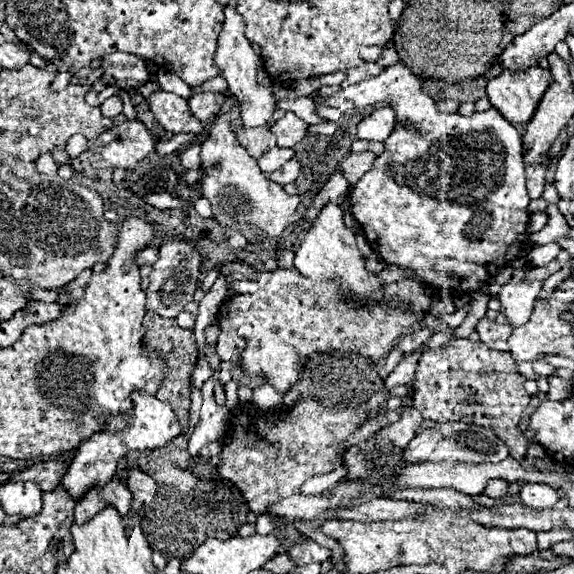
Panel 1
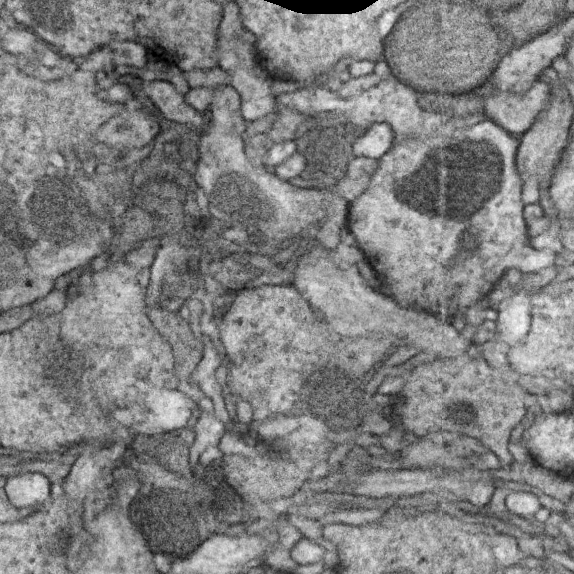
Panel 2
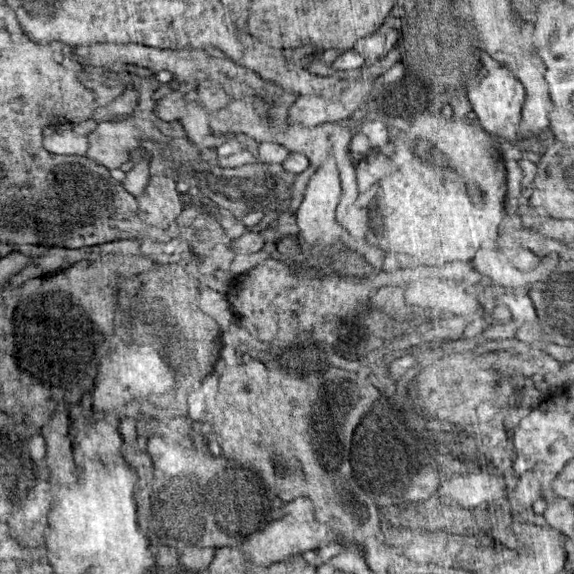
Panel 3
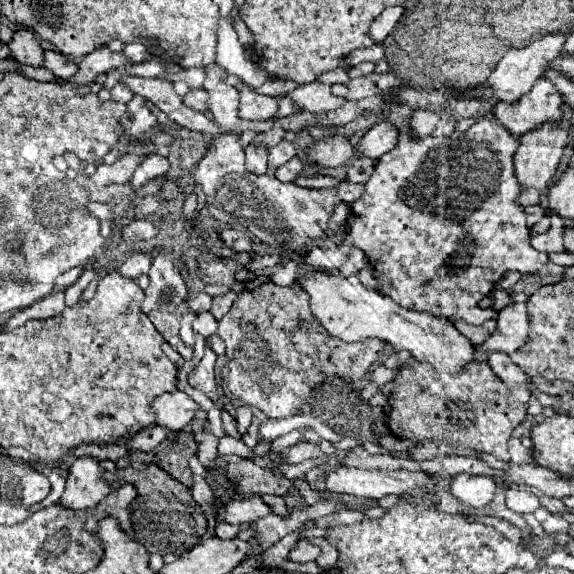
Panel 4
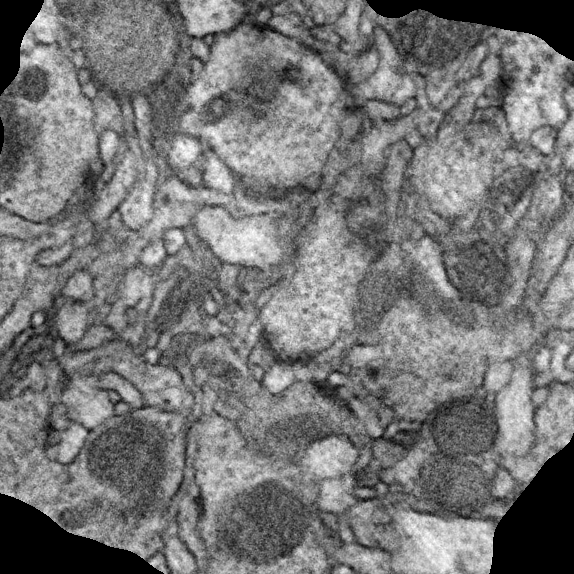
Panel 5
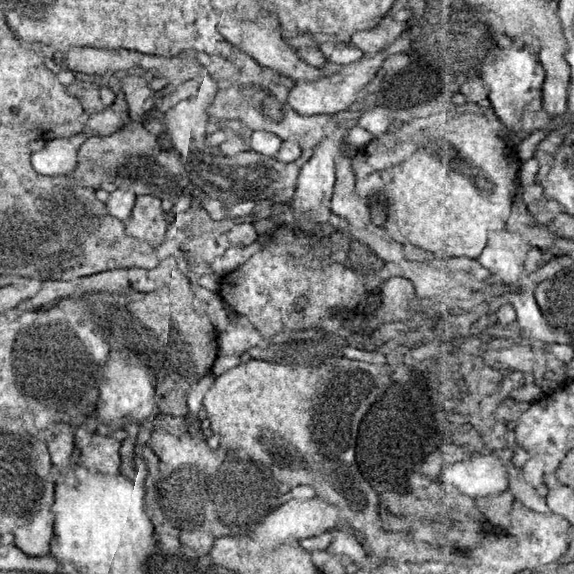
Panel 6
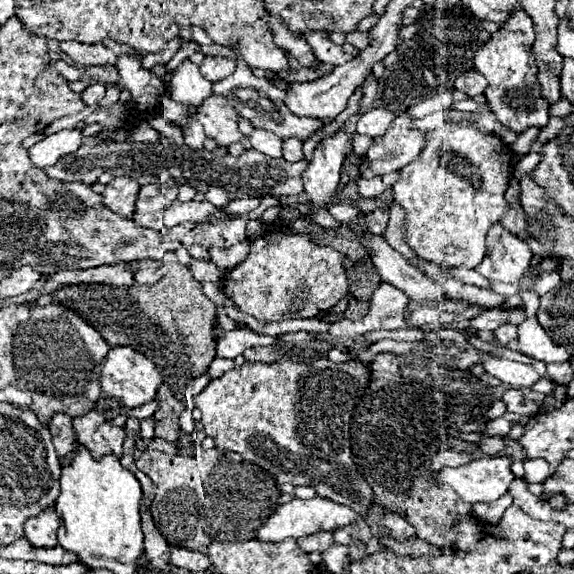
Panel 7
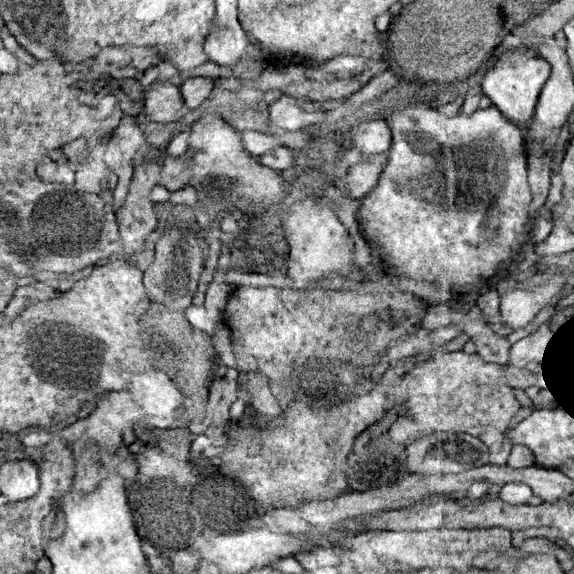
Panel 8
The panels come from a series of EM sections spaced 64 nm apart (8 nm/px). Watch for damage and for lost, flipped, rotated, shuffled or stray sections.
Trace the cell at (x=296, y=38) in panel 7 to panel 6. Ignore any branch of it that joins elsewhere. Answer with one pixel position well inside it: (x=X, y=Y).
(x=315, y=57)

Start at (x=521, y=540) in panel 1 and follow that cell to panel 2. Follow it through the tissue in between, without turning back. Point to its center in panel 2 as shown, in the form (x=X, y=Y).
(x=461, y=558)

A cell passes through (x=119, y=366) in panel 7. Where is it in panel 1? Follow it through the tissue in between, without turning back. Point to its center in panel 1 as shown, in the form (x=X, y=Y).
(x=95, y=463)

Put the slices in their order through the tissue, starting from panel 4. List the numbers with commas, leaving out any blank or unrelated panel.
4, 2, 1, 8, 5, 3, 6, 7

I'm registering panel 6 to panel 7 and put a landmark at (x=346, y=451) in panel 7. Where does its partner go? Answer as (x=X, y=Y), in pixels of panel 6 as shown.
(x=352, y=450)

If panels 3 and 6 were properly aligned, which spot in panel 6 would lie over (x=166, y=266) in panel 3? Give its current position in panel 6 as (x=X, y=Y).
(x=151, y=293)

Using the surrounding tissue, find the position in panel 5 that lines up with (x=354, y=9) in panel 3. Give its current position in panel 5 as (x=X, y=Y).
(x=64, y=121)

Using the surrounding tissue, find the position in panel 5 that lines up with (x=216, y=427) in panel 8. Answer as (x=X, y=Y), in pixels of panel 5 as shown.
(x=383, y=412)

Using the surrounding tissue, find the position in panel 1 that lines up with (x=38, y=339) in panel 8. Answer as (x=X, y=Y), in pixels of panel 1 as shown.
(x=39, y=362)

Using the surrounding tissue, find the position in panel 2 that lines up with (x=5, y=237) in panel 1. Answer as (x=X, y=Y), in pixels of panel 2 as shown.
(x=11, y=229)

